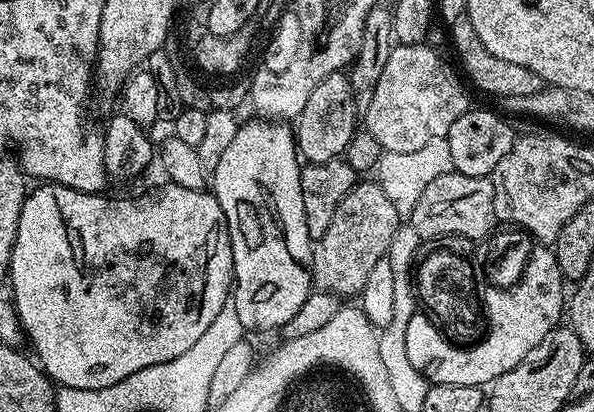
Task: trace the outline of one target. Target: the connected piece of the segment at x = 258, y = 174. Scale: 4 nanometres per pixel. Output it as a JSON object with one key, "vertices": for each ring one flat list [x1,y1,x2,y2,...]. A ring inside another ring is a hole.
{"vertices":[[257,120,261,122,245,122,242,121,238,125,235,132,235,140,231,140,231,144,223,152,223,156,219,160,219,164,211,172,211,193,219,200,219,208,223,208,223,216,225,223,229,229,229,239,231,240,231,256,233,257,233,281,237,287,235,290,235,301,238,307,246,308,249,306,249,314,247,310,247,326,252,330,273,330,280,331,283,324,287,324,287,320,291,320,291,316,295,316,295,312,299,312,299,307,303,305,303,300,307,300,307,296,311,293,313,286,313,275,310,267,313,264,313,244,314,239,310,238,307,232,307,216,303,216,303,188,301,187,301,167,302,159,297,153,297,139,294,131,289,130,284,121,281,120]]}

